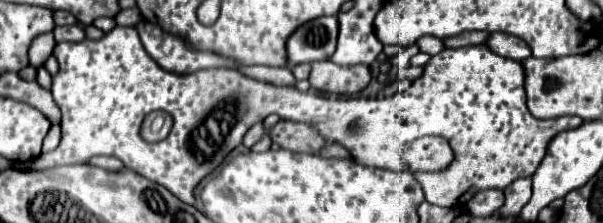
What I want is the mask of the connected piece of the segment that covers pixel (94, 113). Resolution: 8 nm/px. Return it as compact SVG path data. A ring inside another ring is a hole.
M115 27L101 39L83 39L79 43L57 43L55 57L59 61L59 71L53 75L51 93L55 103L63 113L61 131L63 139L59 147L51 153L39 155L25 166L25 170L45 171L59 165L87 163L95 155L117 157L131 171L167 187L183 203L193 203L195 185L209 175L231 149L235 149L247 129L261 123L267 115L277 113L281 119L313 123L317 131L327 135L327 139L341 143L361 165L371 165L379 169L409 171L405 159L405 145L421 135L439 135L449 141L455 159L439 173L413 171L413 177L423 187L425 199L439 207L465 207L465 203L485 189L505 189L519 177L529 177L535 173L543 161L549 143L555 135L567 129L579 127L583 121L579 117L557 117L557 119L535 119L525 101L525 69L521 61L505 59L487 45L443 49L425 65L419 79L411 83L407 91L393 97L335 97L317 91L299 91L297 87L275 87L265 81L251 79L235 69L201 69L195 73L179 75L157 67L153 59L141 45L141 39L133 27ZM151 111L167 111L173 117L171 133L157 143L149 143L141 137L141 125L145 115Z

